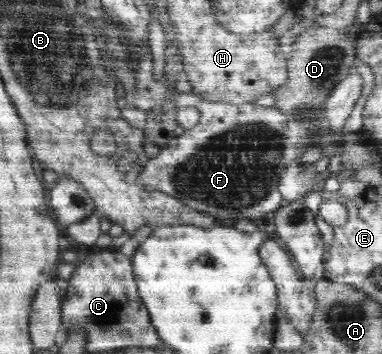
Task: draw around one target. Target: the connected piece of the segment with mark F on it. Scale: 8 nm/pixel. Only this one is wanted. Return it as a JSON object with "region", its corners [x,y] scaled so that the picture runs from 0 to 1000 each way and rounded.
{"region":[[[927,184],[914,192],[911,209],[882,237],[861,268],[859,311],[848,311],[848,294],[830,319],[806,322],[801,331],[749,328],[723,302],[688,302],[665,291],[597,291],[581,285],[545,285],[518,274],[508,263],[448,260],[427,229],[403,226],[398,203],[361,203],[353,209],[353,263],[348,266],[348,299],[395,302],[403,294],[424,294],[450,285],[461,305],[510,299],[526,322],[524,339],[497,364],[484,367],[471,384],[455,381],[437,395],[437,410],[421,415],[421,427],[406,446],[390,449],[361,492],[361,523],[398,528],[432,542],[453,559],[474,565],[487,582],[508,593],[529,593],[531,602],[555,607],[571,624],[613,633],[634,616],[691,616],[702,599],[723,599],[743,579],[743,565],[730,548],[728,511],[741,489],[743,469],[770,455],[791,435],[804,401],[801,362],[822,367],[832,353],[859,353],[882,364],[893,359],[937,277],[948,266],[953,243],[948,218]]]}

